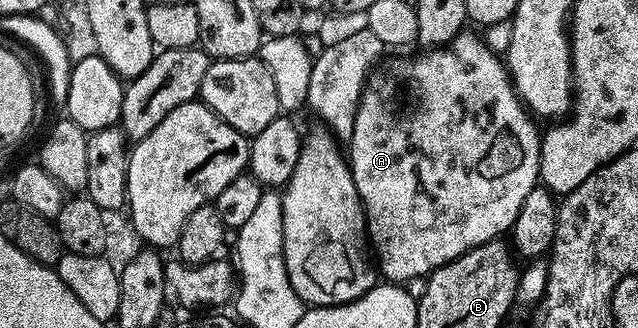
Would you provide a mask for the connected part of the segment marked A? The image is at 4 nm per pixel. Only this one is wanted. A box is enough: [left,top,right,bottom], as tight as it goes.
[347,29,541,285]

